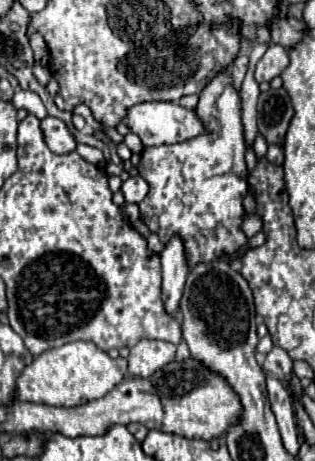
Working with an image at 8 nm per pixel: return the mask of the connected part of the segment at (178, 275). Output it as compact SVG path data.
M174 235L164 245L160 259L162 259L162 301L166 305L166 311L174 313L178 309L184 281L190 271L188 261L186 261L184 241L178 235Z

